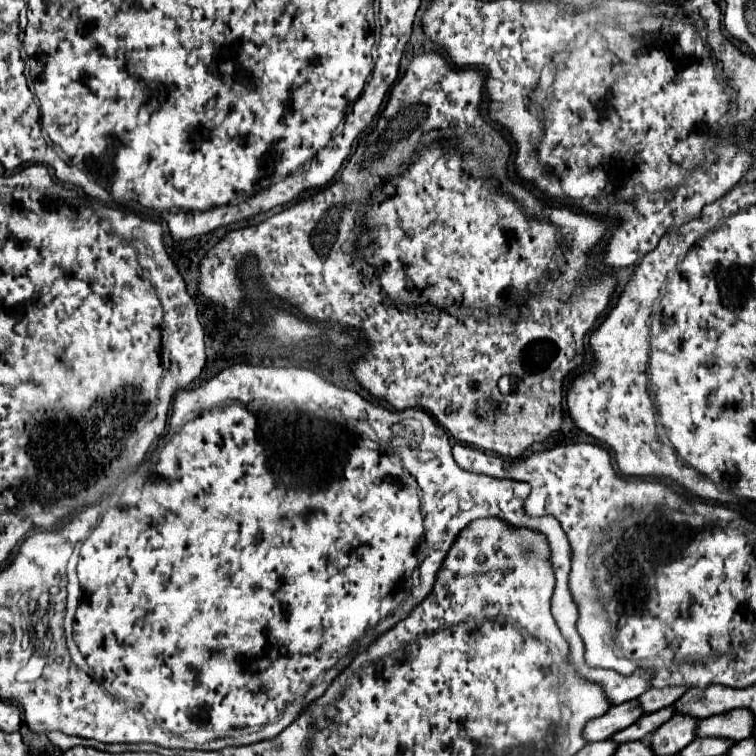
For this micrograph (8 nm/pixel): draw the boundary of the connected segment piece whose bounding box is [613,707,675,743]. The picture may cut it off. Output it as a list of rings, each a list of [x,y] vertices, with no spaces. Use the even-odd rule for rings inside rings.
[[[665,707],[661,711],[655,713],[647,713],[643,715],[635,725],[629,725],[629,729],[623,729],[621,733],[615,733],[613,739],[617,743],[627,743],[627,741],[637,741],[637,739],[645,739],[645,735],[651,735],[653,731],[657,731],[661,727],[661,723],[669,721],[675,715],[673,707]]]

